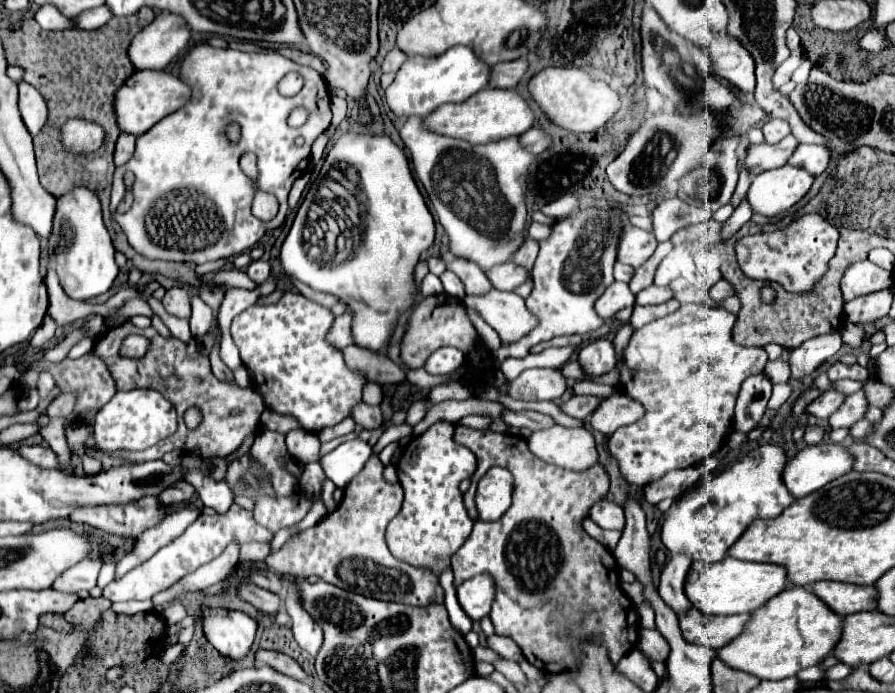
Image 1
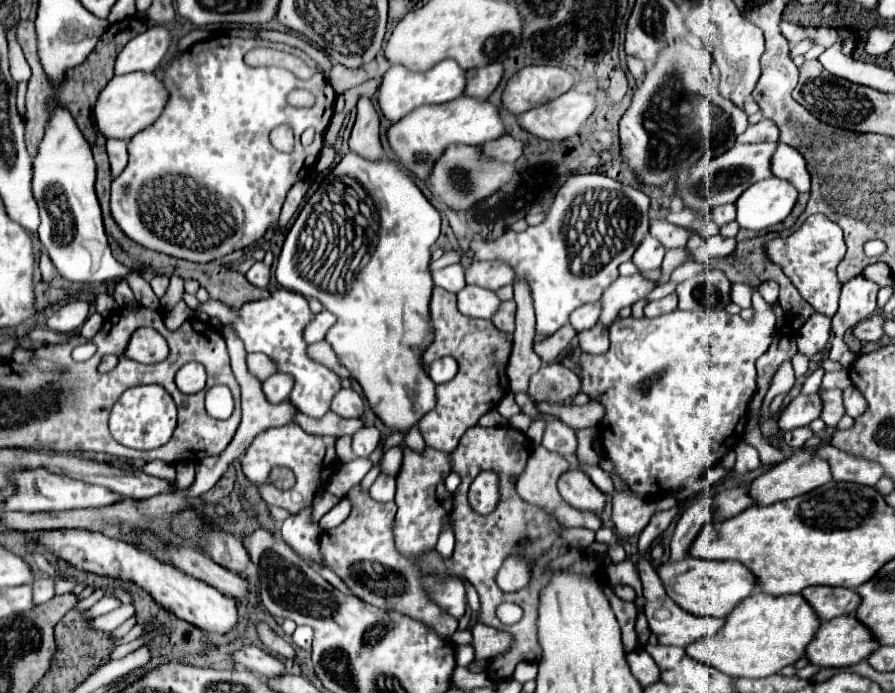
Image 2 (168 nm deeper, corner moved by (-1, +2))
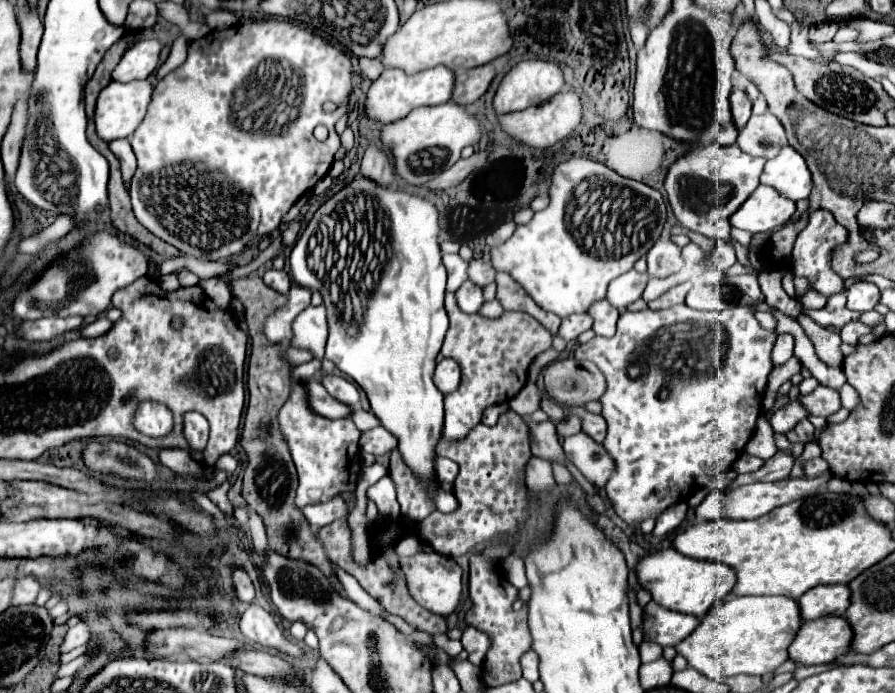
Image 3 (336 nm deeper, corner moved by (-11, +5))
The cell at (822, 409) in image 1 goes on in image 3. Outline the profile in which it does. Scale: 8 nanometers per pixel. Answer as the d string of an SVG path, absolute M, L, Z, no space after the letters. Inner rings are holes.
M796 399L784 407L780 407L772 417L770 417L770 425L774 431L778 433L788 433L790 429L794 429L794 425L798 425L798 421L808 419L810 413L806 413L806 407Z

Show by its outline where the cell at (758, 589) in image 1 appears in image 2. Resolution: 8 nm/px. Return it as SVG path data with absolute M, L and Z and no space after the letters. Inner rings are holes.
M686 556L684 560L676 562L664 562L656 568L658 578L664 584L664 590L668 596L686 612L692 612L696 616L712 616L712 618L724 618L740 600L750 596L756 588L754 576L742 568L740 562L710 562L702 558Z

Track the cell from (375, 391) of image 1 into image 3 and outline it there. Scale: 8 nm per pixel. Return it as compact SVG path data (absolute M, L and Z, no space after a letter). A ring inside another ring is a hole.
M308 307L304 309L292 323L294 327L294 347L310 349L316 359L322 359L322 370L326 374L332 374L336 370L332 362L324 359L324 345L328 337L328 317L326 317L326 307Z

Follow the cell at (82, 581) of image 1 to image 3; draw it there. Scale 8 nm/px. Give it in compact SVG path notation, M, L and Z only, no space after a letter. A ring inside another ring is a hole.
M20 577L20 581L16 583L16 589L14 589L12 603L14 605L22 605L22 603L32 605L36 601L40 589L42 589L42 585L36 577Z

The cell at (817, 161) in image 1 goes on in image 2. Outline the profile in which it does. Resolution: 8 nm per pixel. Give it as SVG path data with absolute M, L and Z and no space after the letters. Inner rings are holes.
M778 144L776 152L772 154L770 170L776 178L788 180L798 192L810 190L810 174L806 170L806 164L794 148L788 148L788 144Z

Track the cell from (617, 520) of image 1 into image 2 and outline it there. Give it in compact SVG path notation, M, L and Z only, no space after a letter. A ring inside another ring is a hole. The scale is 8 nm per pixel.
M578 468L562 472L562 476L558 478L558 492L570 506L578 510L598 512L604 506L604 494Z

